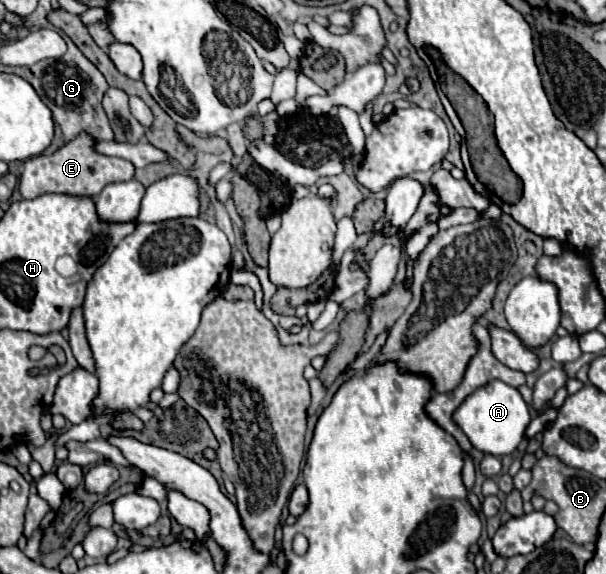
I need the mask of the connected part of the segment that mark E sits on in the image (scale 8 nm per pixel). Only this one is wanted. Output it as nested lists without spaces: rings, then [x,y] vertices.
[[[78,136],[70,144],[64,144],[50,156],[38,156],[24,164],[24,172],[18,182],[18,190],[22,198],[38,198],[48,192],[56,194],[72,194],[72,196],[96,196],[110,182],[130,180],[134,176],[134,166],[122,158],[98,156],[92,148],[94,140],[90,136]]]

